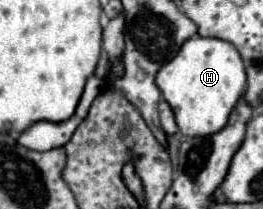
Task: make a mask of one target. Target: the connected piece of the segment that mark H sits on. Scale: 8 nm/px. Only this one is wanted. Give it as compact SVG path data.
M192 36L180 52L160 68L156 84L174 108L178 130L184 136L212 136L220 132L246 90L246 68L238 50L222 38Z

